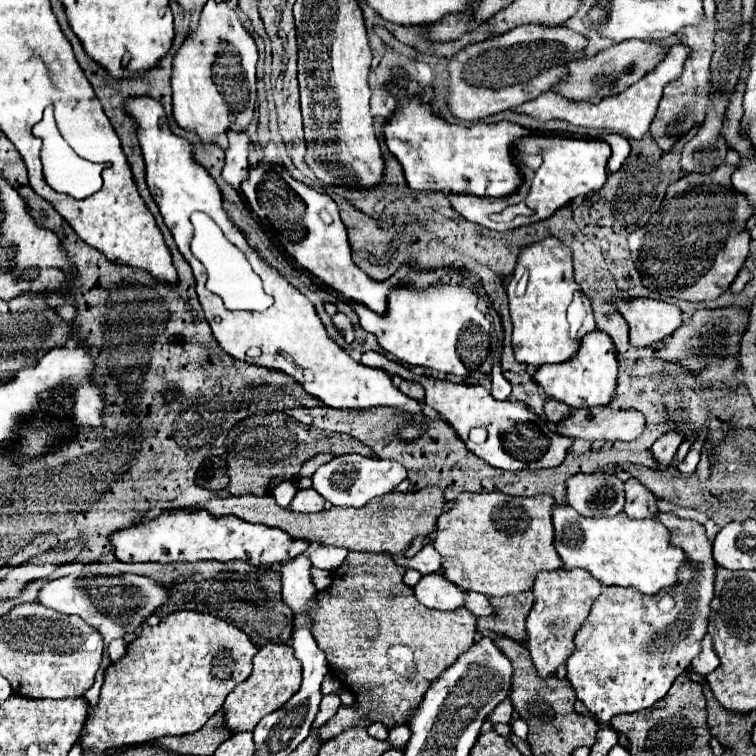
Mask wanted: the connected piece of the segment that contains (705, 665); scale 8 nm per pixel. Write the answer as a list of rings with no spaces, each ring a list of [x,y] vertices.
[[[704,638],[704,642],[702,642],[702,652],[694,658],[692,670],[694,670],[696,674],[700,674],[700,676],[706,676],[706,674],[710,674],[712,670],[716,670],[718,664],[720,664],[720,660],[718,660],[718,656],[716,656],[714,650],[712,650],[712,638]]]

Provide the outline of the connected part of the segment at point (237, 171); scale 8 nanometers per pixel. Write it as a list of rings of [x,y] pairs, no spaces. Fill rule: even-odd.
[[[226,134],[228,136],[228,148],[226,148],[226,164],[222,170],[222,178],[240,190],[240,182],[248,176],[248,134]]]

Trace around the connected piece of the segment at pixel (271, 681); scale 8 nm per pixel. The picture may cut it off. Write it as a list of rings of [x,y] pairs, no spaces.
[[[266,644],[254,656],[254,670],[252,674],[232,690],[232,694],[224,702],[224,720],[232,734],[238,732],[252,732],[252,728],[270,712],[278,710],[282,704],[296,694],[302,682],[302,667],[294,654],[292,646],[288,644]]]

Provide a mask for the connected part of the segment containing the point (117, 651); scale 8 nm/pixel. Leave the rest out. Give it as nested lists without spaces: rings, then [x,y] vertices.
[[[122,638],[110,642],[110,644],[108,644],[108,654],[110,654],[110,660],[112,660],[112,662],[120,660],[120,658],[126,654],[126,642],[124,642]]]

